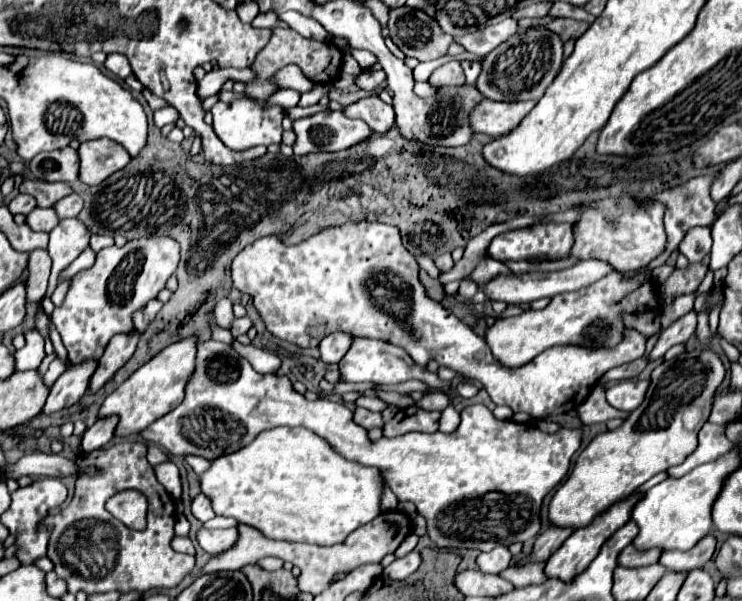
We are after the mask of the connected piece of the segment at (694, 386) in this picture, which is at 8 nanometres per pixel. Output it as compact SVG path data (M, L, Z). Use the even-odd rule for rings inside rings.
M713 349L685 351L679 357L675 357L673 361L657 365L653 369L651 385L649 385L649 389L645 393L645 401L637 407L637 411L631 411L621 427L617 427L613 431L607 429L607 431L595 435L591 439L591 443L581 451L581 455L577 457L569 479L557 489L557 493L551 499L549 519L555 525L559 525L559 527L563 527L563 525L569 525L573 529L585 527L585 525L589 525L593 521L593 517L597 517L599 513L609 509L609 505L625 499L627 493L631 495L633 491L637 491L653 475L657 475L661 471L667 471L669 467L681 463L697 447L697 429L695 431L687 431L685 429L683 413L699 397L705 397L705 421L707 421L707 415L711 411L711 405L713 405L715 391L721 385L723 377L725 377L725 365L723 365L721 357Z

